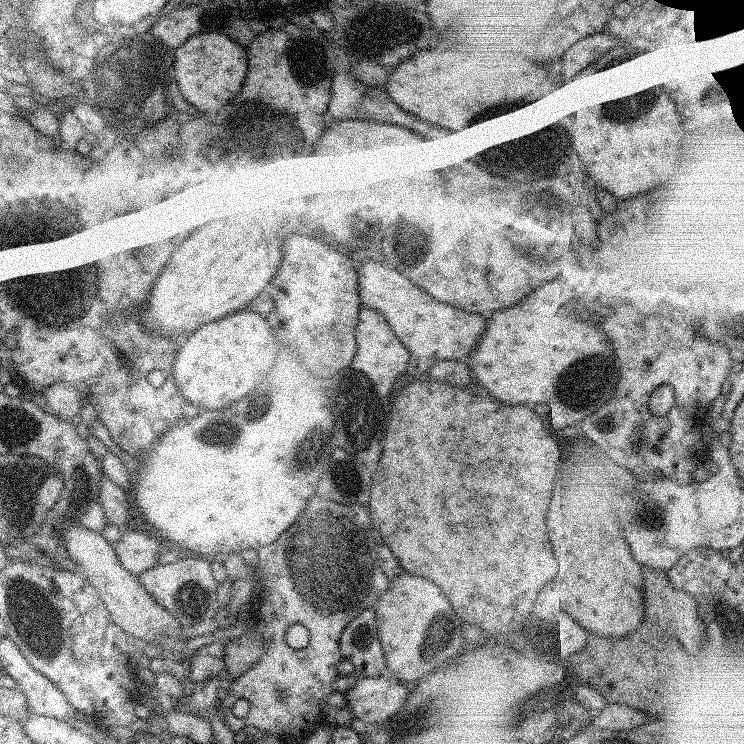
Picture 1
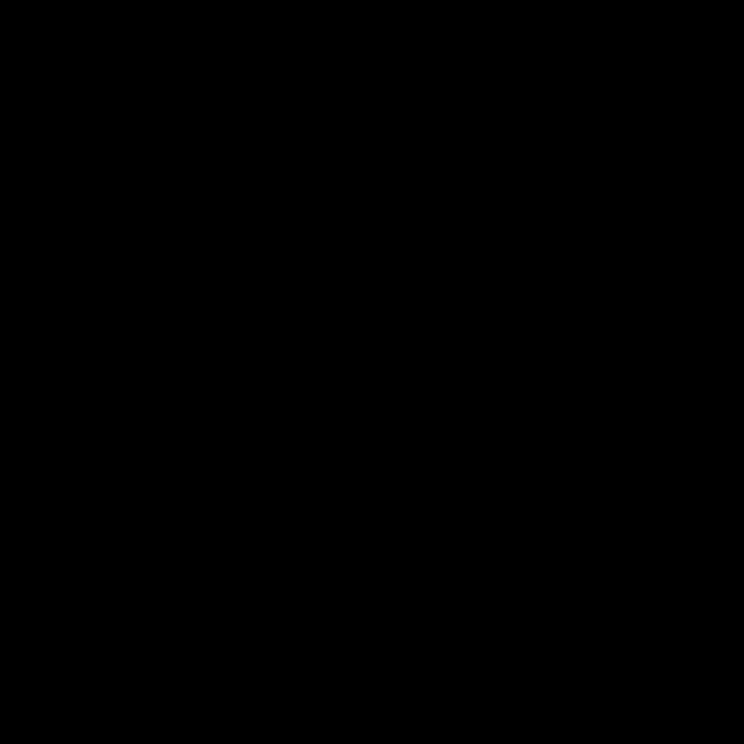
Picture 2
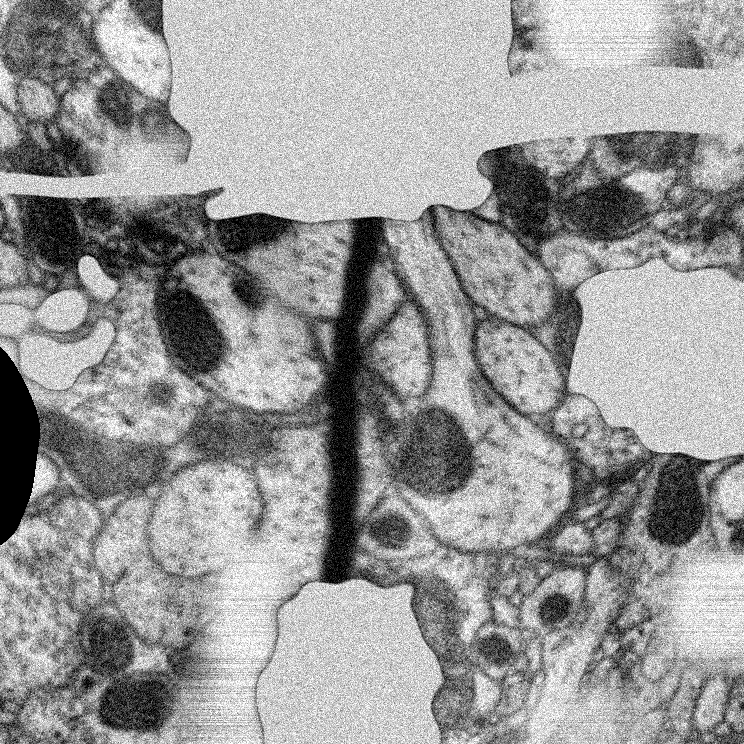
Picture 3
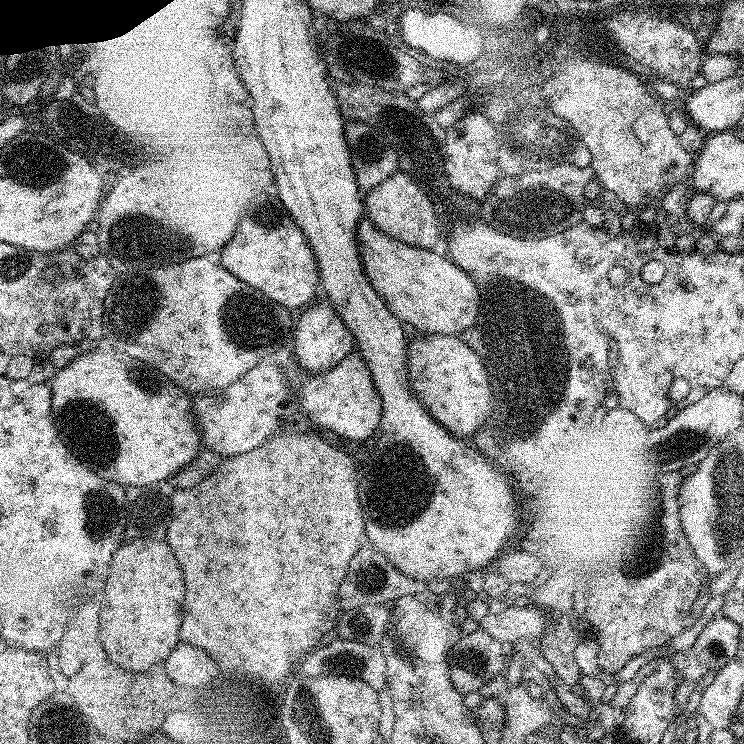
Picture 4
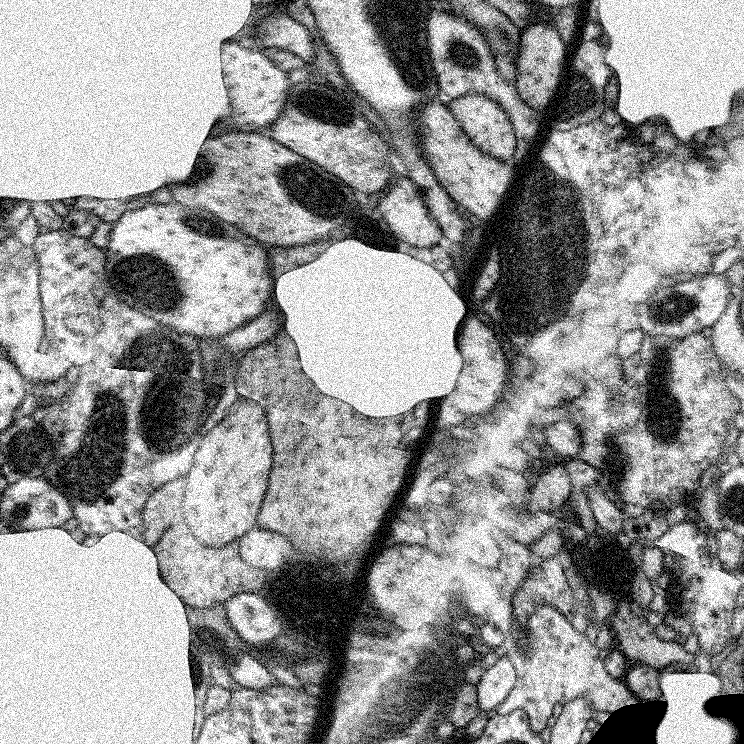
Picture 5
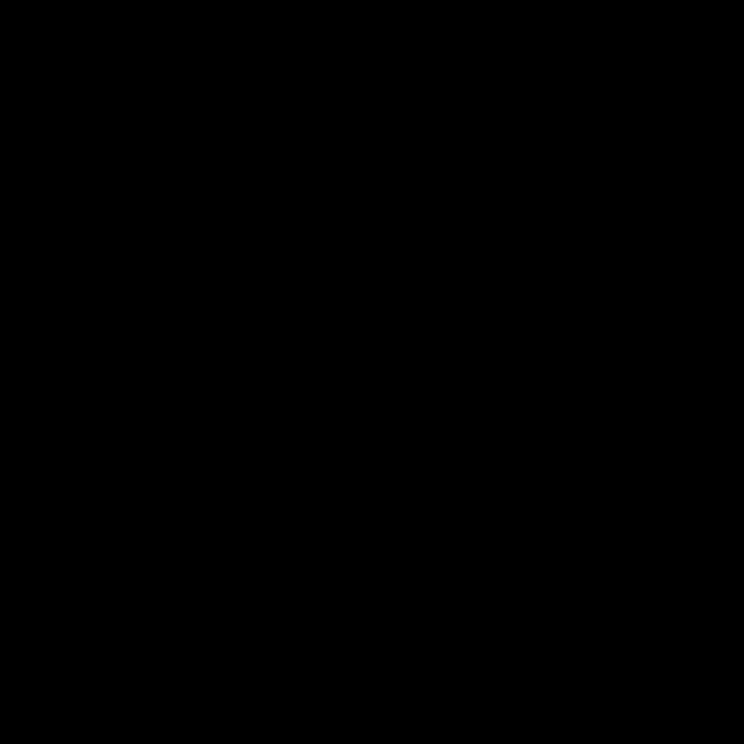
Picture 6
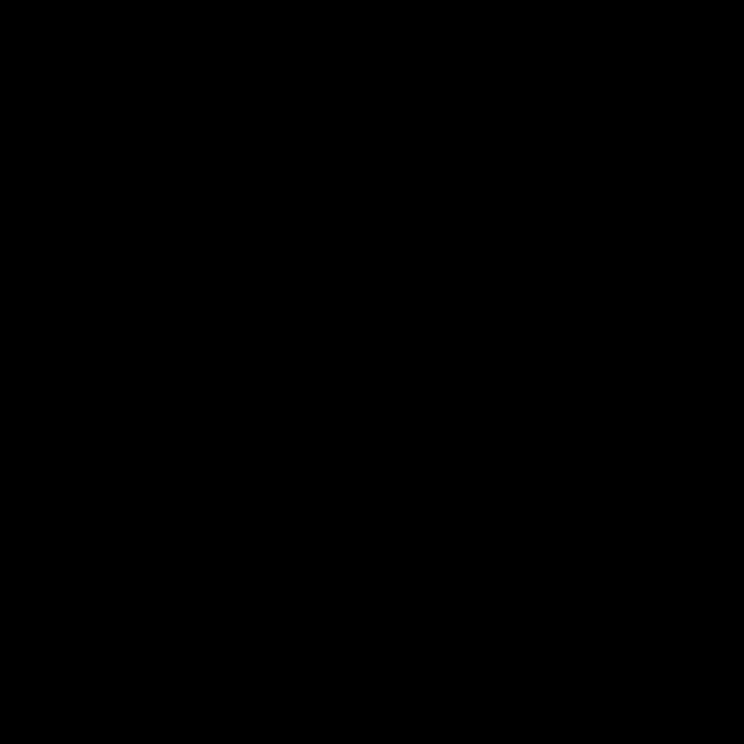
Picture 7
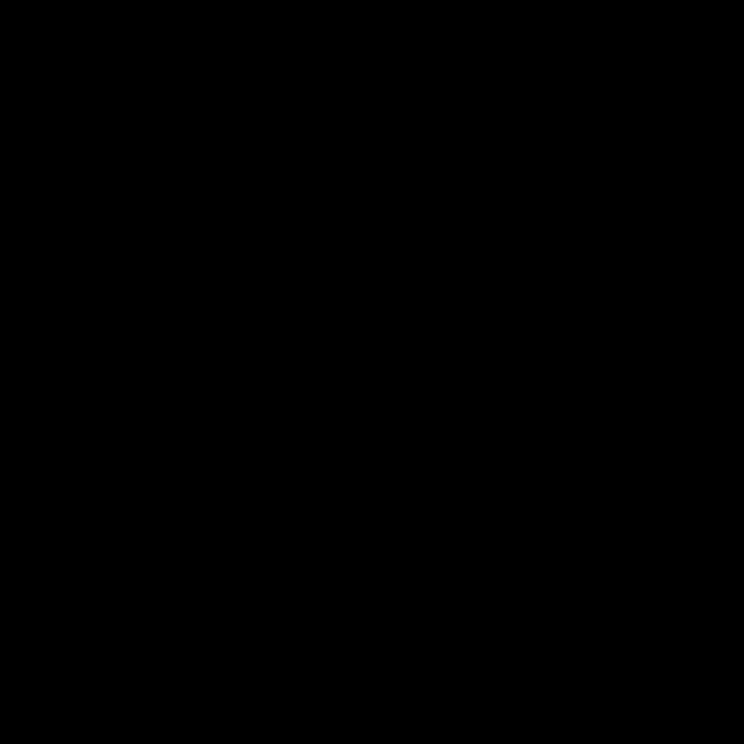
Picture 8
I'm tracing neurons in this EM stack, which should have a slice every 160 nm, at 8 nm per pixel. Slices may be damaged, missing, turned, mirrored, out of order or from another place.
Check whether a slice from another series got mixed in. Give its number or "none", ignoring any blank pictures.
none

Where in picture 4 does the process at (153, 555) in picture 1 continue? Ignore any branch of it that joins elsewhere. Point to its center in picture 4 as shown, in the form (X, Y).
(519, 567)

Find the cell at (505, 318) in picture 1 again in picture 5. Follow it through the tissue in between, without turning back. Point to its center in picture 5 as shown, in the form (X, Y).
(177, 258)

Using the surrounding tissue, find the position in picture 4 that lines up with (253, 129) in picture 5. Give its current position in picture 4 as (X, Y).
(196, 253)

